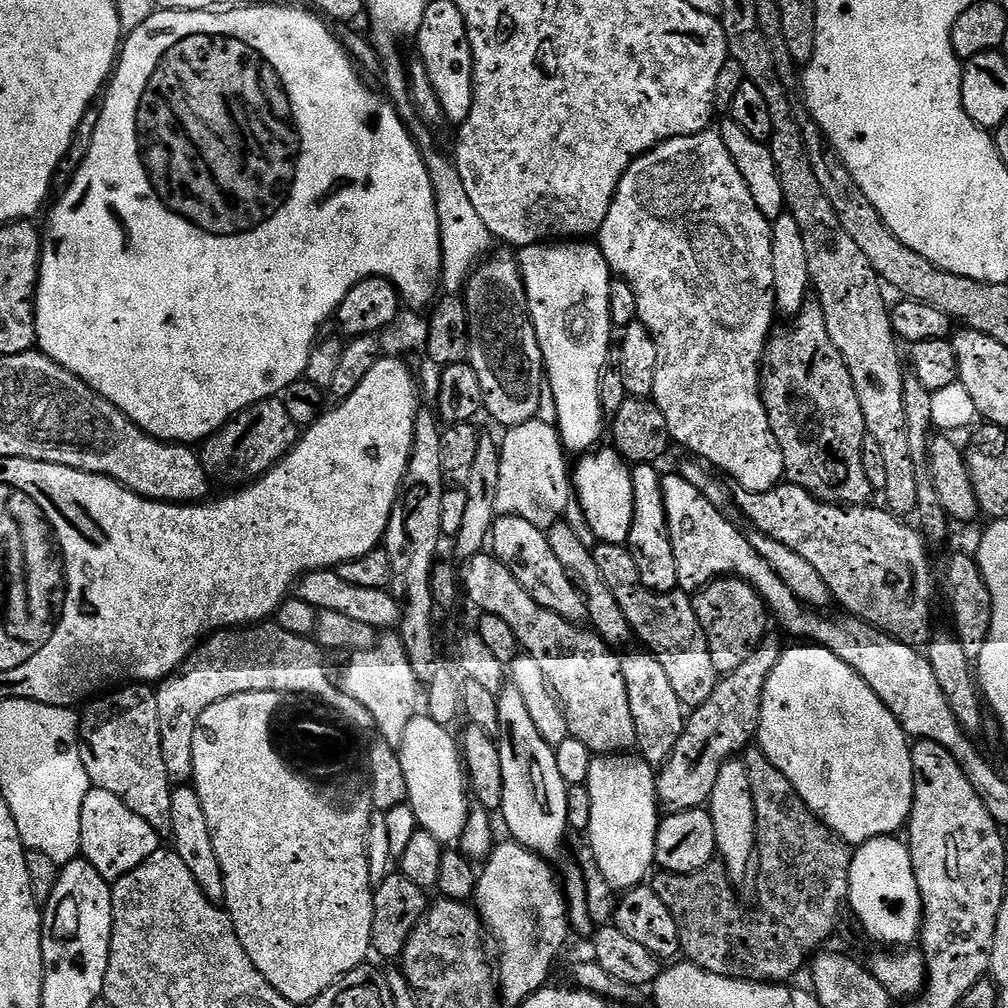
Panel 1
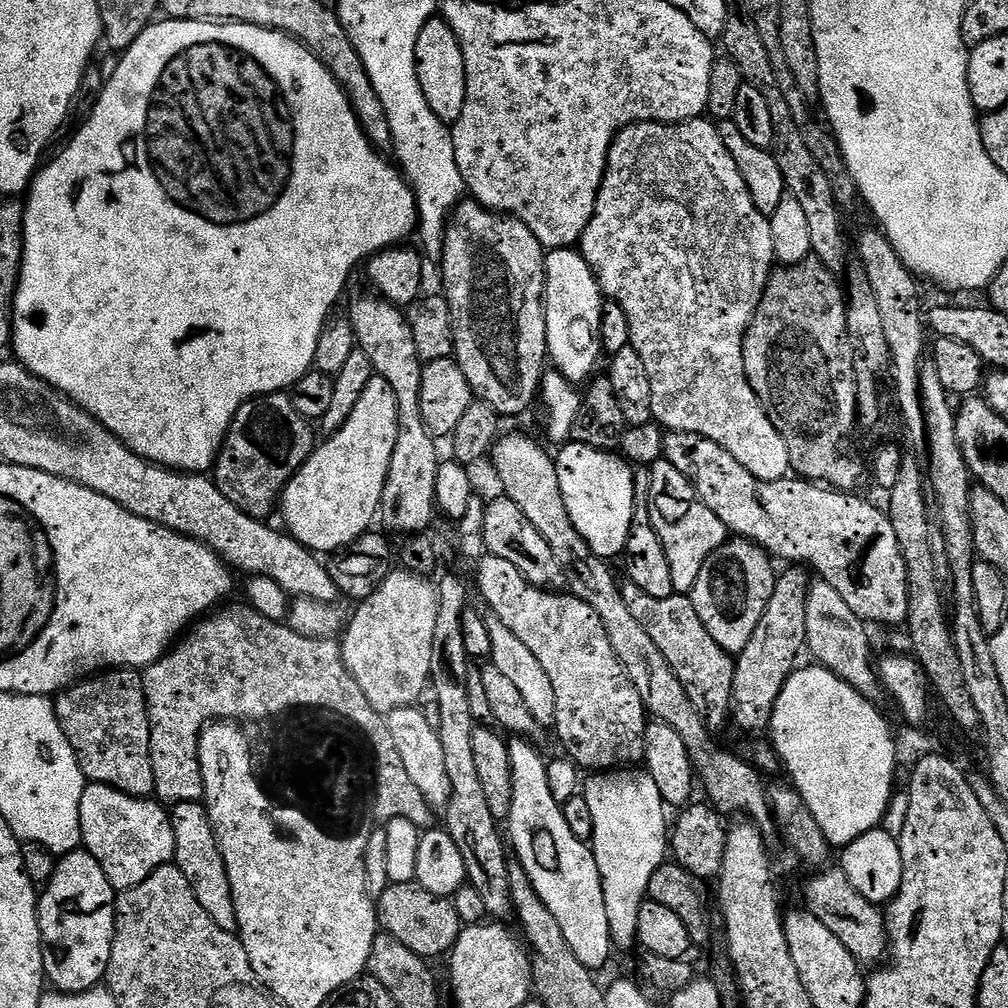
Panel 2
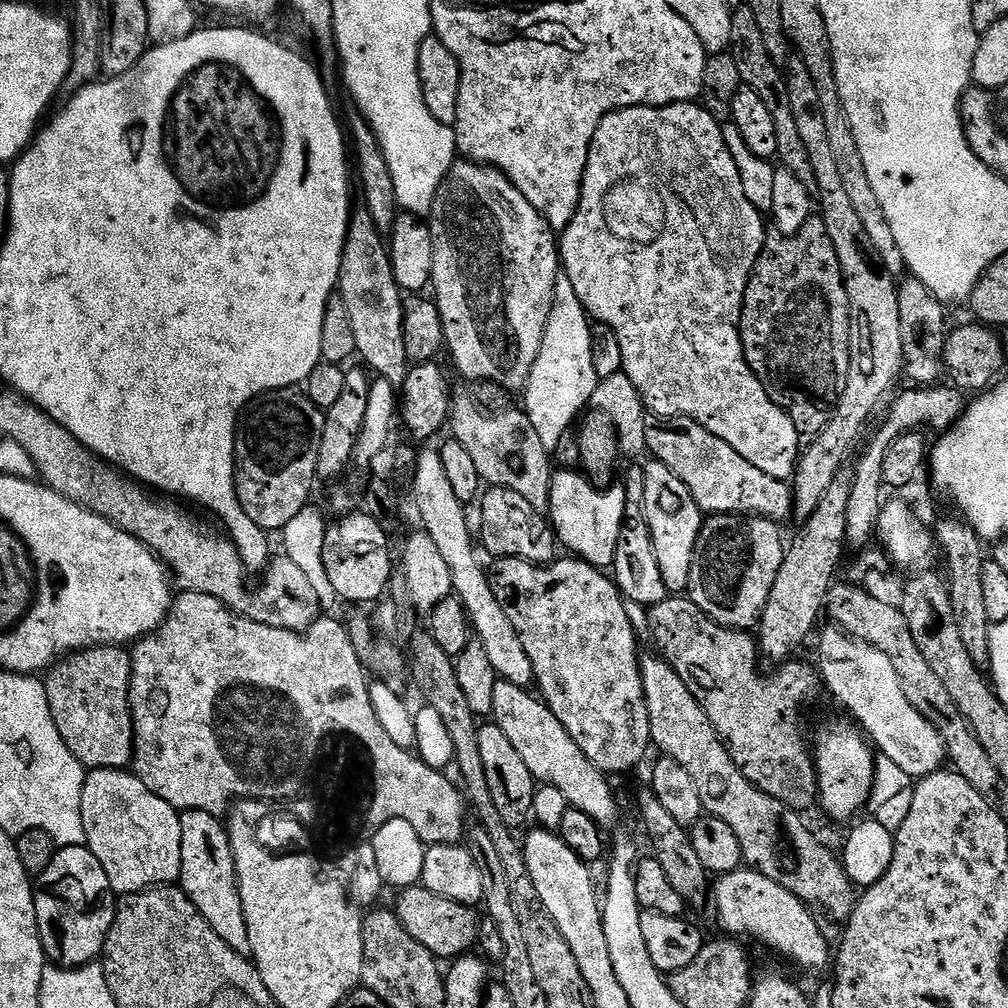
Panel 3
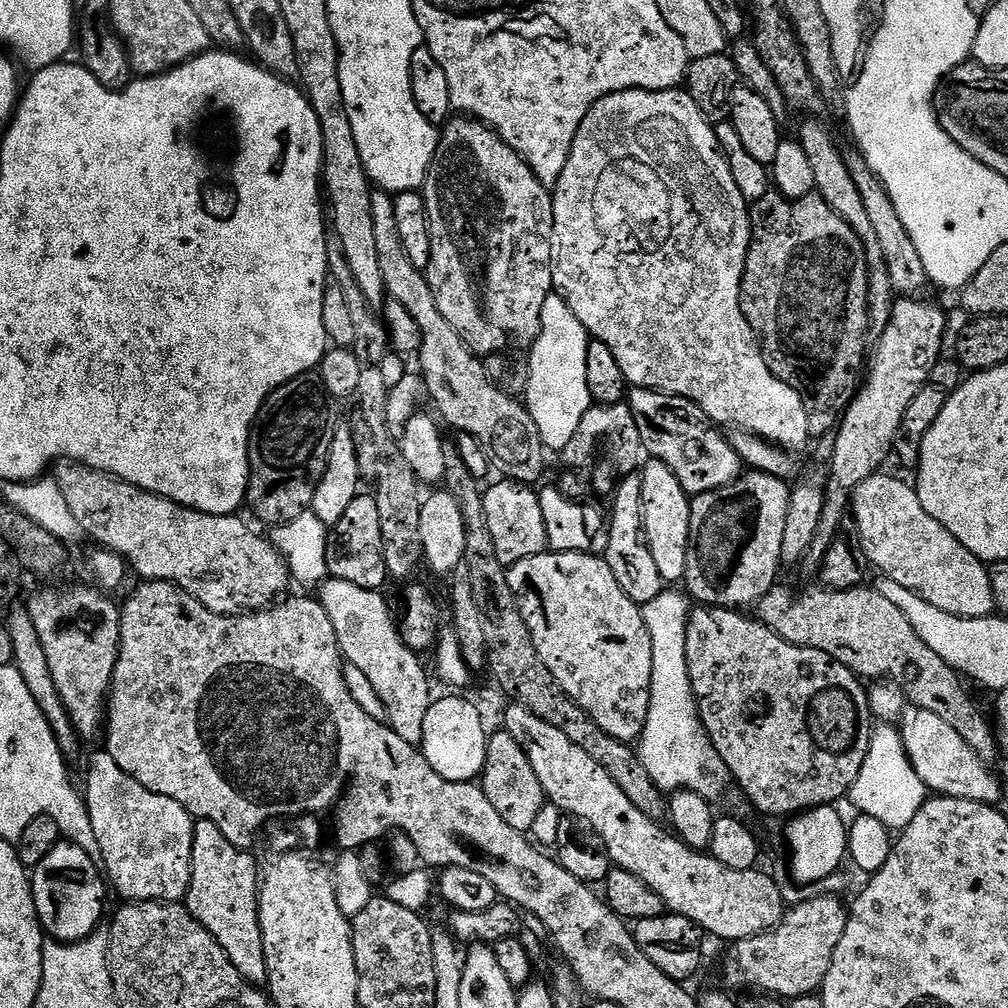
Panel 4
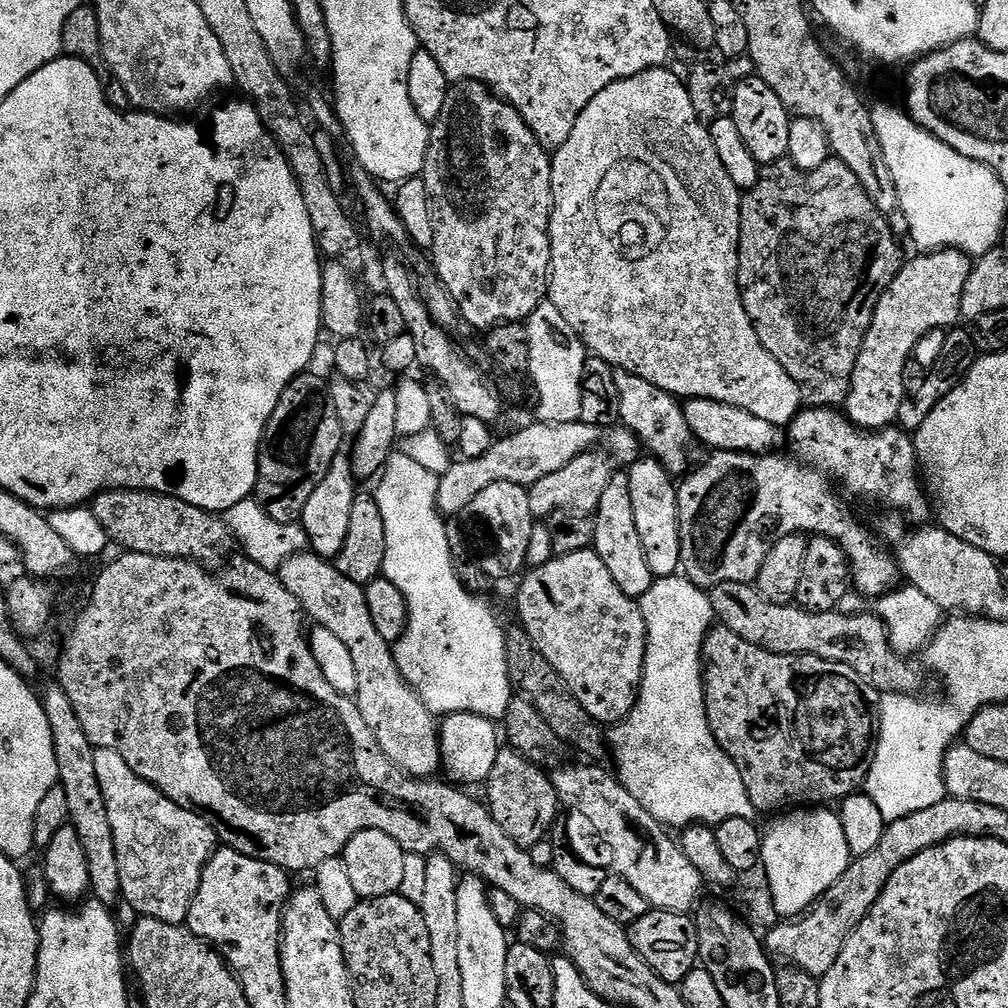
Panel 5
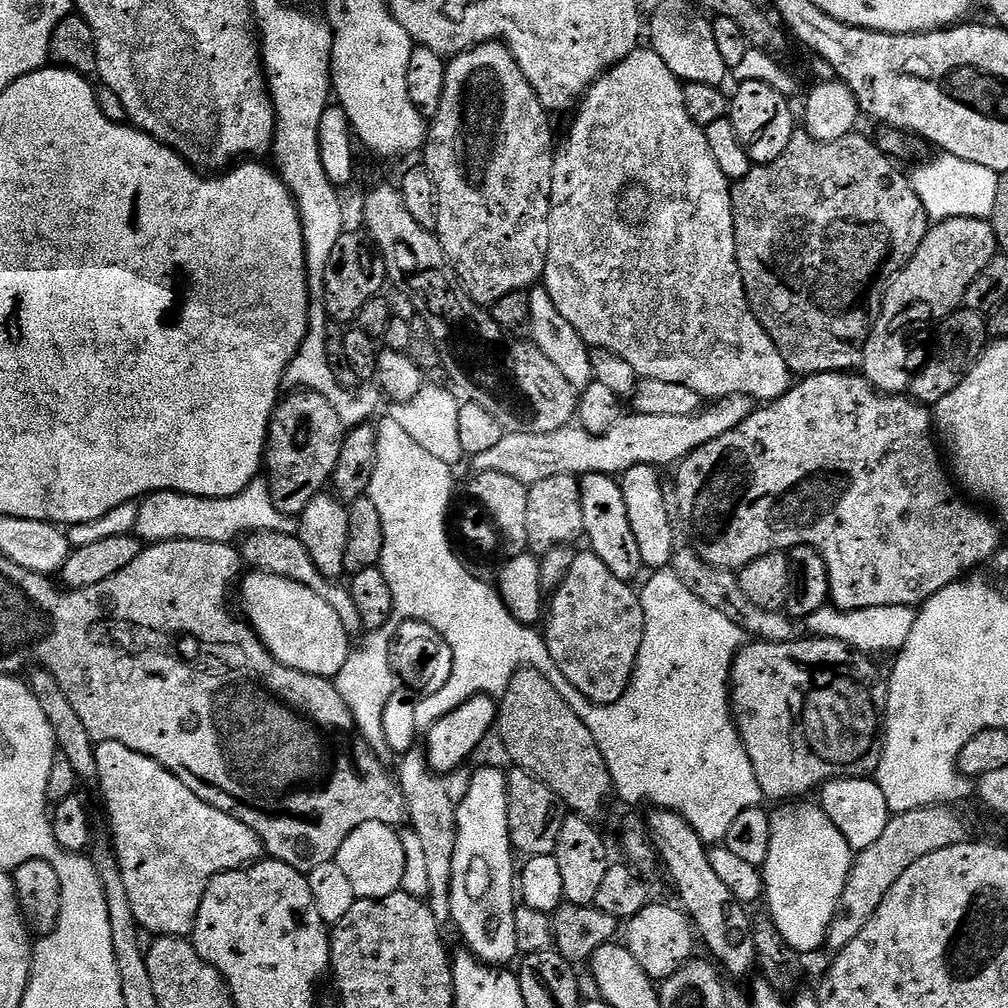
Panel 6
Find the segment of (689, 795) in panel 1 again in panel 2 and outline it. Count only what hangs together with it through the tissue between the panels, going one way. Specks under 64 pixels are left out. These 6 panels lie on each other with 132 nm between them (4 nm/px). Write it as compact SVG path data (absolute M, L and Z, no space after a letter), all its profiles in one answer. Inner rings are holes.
M788 566L776 578L774 594L770 594L770 602L766 606L766 614L762 614L762 622L758 622L750 642L746 642L746 650L736 657L734 670L734 686L732 687L731 719L744 732L760 732L772 722L772 711L778 702L778 694L782 694L782 686L798 667L796 659L800 651L805 651L806 638L806 598L810 587L810 572L804 566Z

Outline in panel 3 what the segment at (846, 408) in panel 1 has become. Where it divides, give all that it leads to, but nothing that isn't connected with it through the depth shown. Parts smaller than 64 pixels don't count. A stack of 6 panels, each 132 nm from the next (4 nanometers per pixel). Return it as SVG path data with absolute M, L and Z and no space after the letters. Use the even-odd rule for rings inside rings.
M823 219L808 220L806 226L802 226L802 230L798 230L798 234L793 236L784 236L775 230L767 233L764 248L760 252L758 262L750 274L750 282L746 286L744 305L740 311L740 341L750 370L762 382L762 386L768 391L768 397L781 405L795 424L798 426L804 426L804 423L812 424L819 418L820 412L828 414L833 411L834 406L840 400L842 390L846 390L846 378L850 370L850 302L846 298L842 266L838 260L834 242L830 242L830 234L826 230Z

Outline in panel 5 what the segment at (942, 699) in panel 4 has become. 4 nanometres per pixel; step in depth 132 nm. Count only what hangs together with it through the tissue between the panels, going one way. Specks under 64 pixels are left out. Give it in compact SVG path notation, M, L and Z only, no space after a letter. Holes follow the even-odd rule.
M719 584L710 590L710 595L713 617L723 627L734 630L734 634L738 634L738 638L746 638L746 642L750 642L762 650L783 656L817 656L826 658L830 662L845 664L858 674L862 674L864 681L870 686L874 686L881 694L900 692L904 696L910 696L921 691L919 688L924 684L925 673L919 667L916 669L914 665L908 664L912 662L897 654L888 637L887 626L873 613L863 612L847 616L839 610L808 612L795 603L772 604L752 584Z

